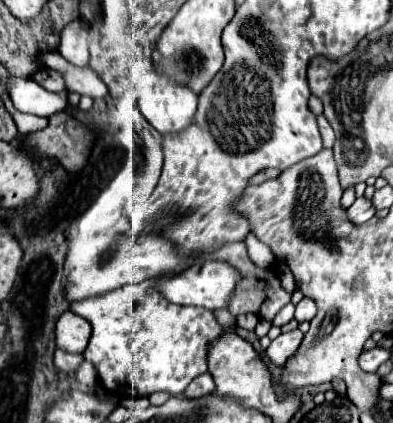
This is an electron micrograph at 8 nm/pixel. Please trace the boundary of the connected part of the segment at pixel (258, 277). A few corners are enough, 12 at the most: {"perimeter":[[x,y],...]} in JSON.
{"perimeter":[[226,244],[200,262],[222,258],[244,280],[230,300],[234,316],[272,320],[290,302],[272,268],[250,262],[246,246]]}

